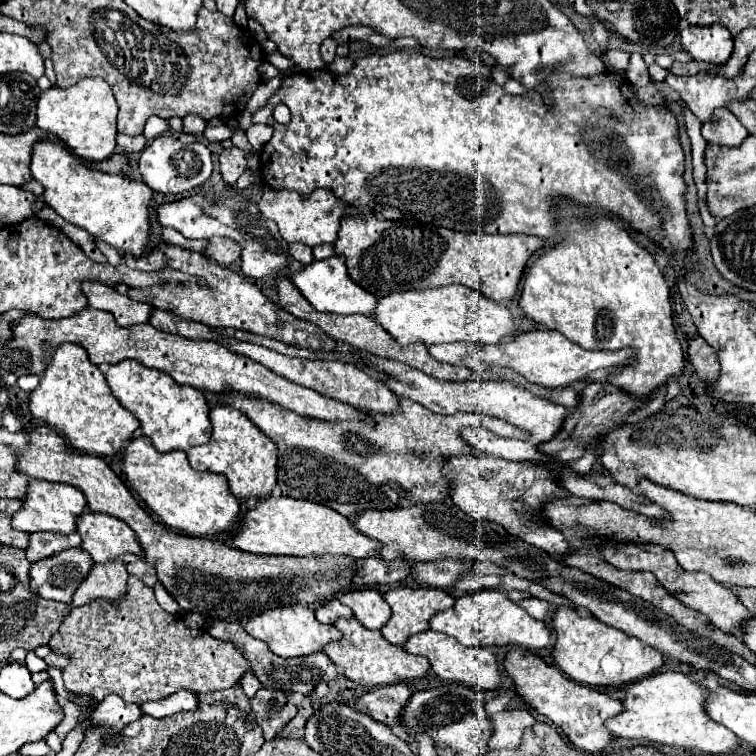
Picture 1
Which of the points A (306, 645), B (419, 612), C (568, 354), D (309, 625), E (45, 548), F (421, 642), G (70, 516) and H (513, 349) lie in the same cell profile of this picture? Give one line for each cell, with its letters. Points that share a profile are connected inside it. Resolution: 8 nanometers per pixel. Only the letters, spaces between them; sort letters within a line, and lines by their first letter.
A D
B
C H
E
F
G

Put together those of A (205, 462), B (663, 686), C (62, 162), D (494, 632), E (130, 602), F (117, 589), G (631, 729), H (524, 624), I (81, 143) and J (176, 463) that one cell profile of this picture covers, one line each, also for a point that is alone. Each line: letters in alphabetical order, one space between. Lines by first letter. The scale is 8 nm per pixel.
A
B G
C
D H
E
F
I
J

